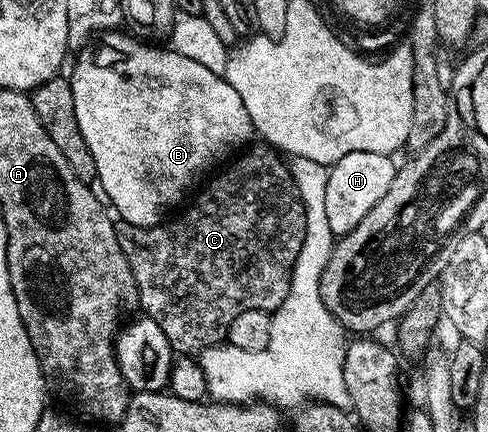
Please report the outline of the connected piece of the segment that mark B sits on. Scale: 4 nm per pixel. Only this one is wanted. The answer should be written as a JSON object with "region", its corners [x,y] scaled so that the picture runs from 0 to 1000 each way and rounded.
{"region":[[[219,74],[213,76],[193,104],[172,113],[168,123],[156,132],[164,134],[156,139],[154,155],[148,157],[145,171],[141,169],[141,188],[150,208],[150,259],[158,259],[158,289],[166,313],[174,319],[176,333],[182,338],[182,347],[191,356],[193,377],[199,384],[197,407],[201,438],[207,442],[209,456],[223,470],[225,484],[234,488],[238,498],[242,498],[240,493],[246,495],[242,502],[250,507],[250,512],[281,523],[303,525],[328,521],[328,516],[344,502],[342,484],[346,484],[348,477],[363,475],[365,468],[381,454],[383,440],[393,438],[391,442],[398,442],[443,387],[463,377],[492,343],[504,340],[508,331],[516,326],[512,319],[518,319],[523,310],[518,287],[510,278],[514,248],[508,229],[500,225],[484,199],[471,199],[459,174],[428,167],[428,157],[420,157],[412,148],[402,148],[400,141],[387,139],[387,130],[371,130],[355,113],[336,111],[336,116],[332,116],[334,111],[336,109],[326,102],[303,102],[299,95],[287,93],[260,74]]]}

